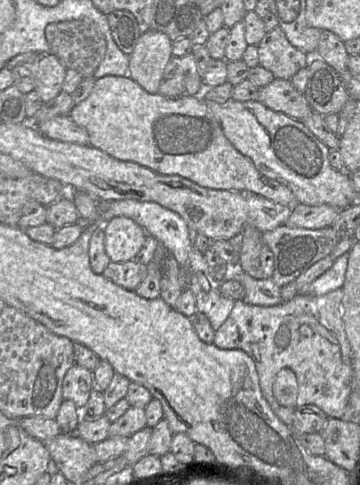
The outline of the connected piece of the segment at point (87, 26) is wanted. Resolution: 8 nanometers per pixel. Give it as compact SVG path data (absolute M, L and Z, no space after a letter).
M90 19L48 24L45 28L45 38L50 47L50 53L55 55L66 69L77 71L83 78L94 76L106 53L105 37Z

